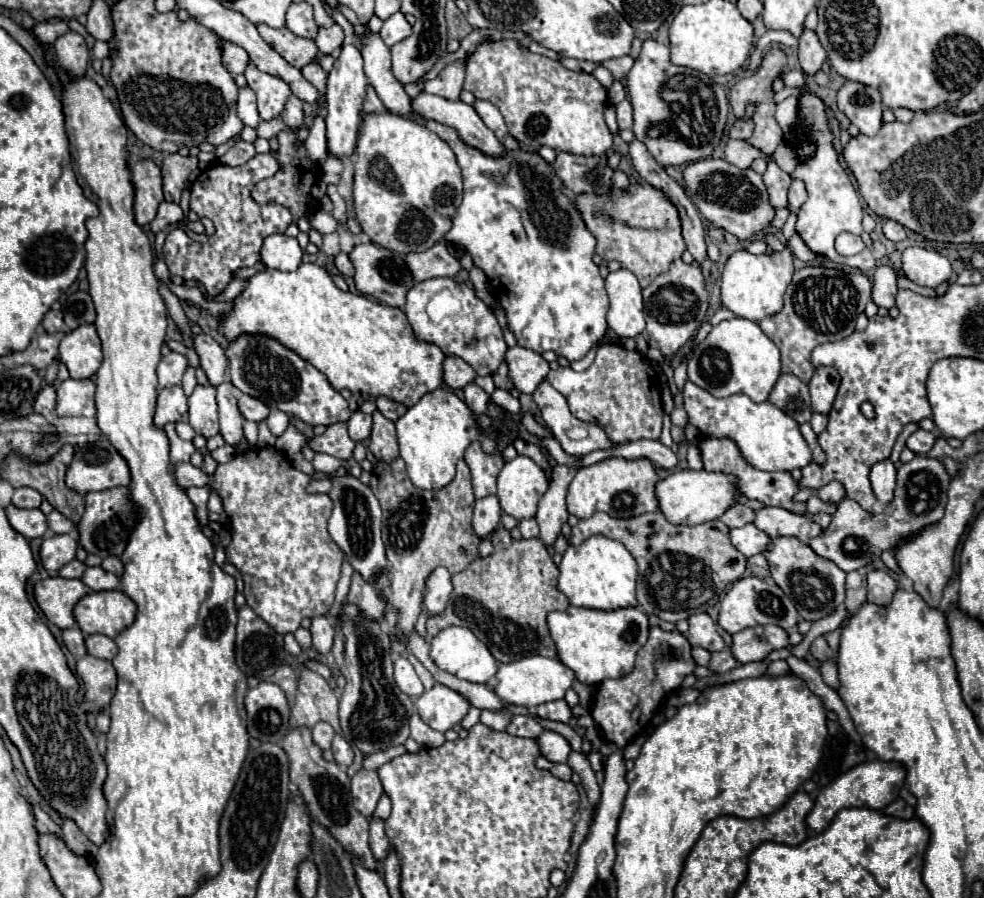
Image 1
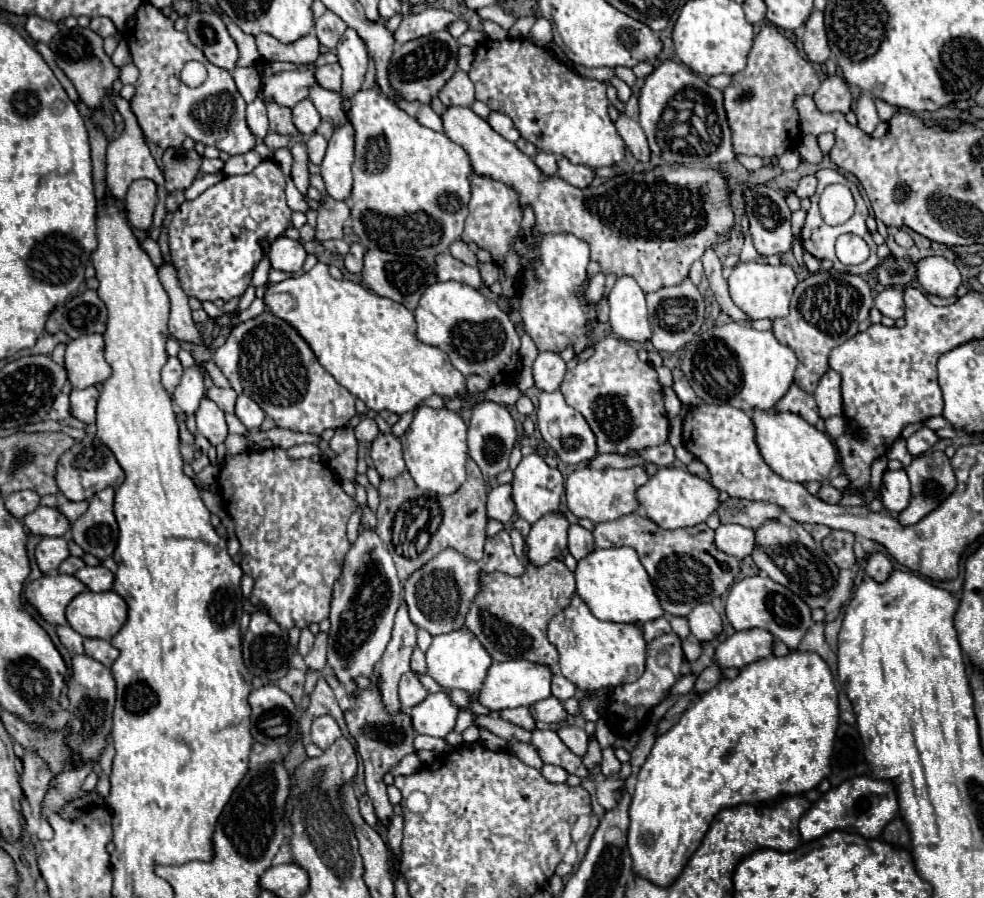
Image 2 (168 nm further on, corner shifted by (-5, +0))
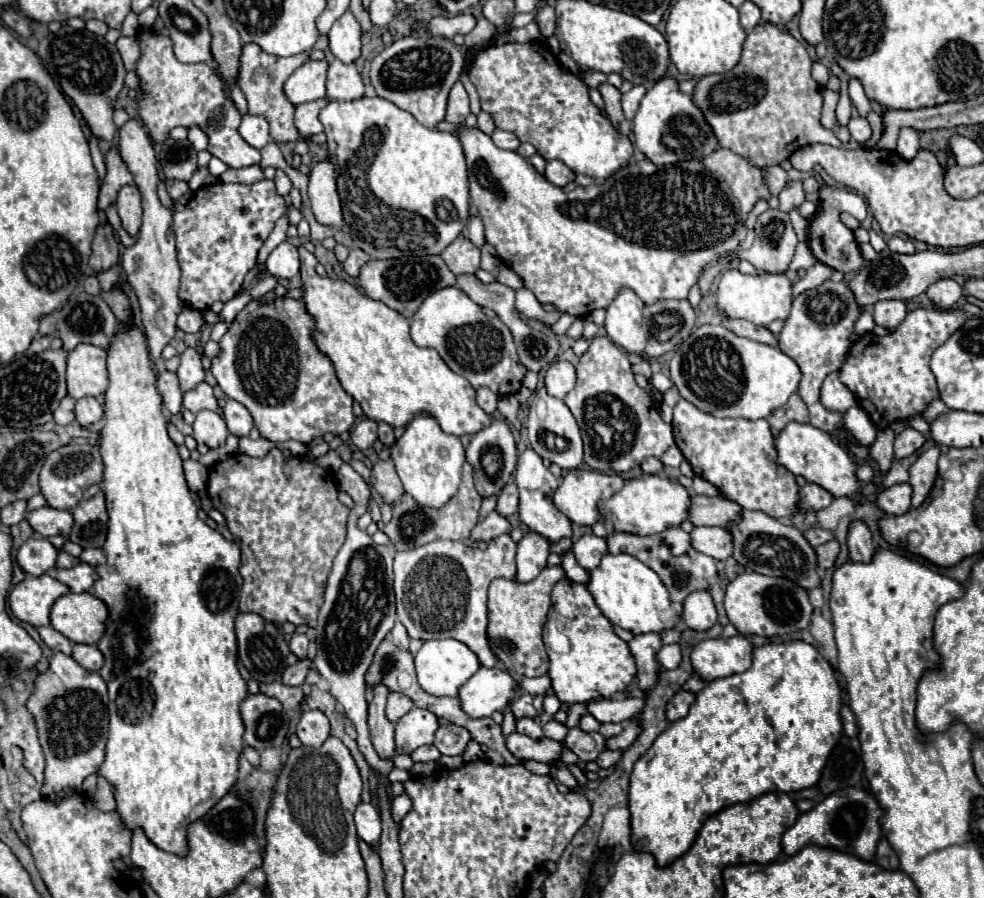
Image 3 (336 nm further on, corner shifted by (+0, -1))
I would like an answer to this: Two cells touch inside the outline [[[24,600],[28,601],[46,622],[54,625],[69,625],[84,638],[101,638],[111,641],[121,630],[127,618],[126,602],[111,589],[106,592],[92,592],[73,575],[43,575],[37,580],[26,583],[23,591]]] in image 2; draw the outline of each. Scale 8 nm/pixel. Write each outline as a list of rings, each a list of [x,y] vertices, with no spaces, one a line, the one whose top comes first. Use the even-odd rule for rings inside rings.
[[[55,572],[53,575],[43,575],[37,580],[26,583],[22,596],[24,600],[36,608],[35,610],[40,614],[39,616],[57,627],[59,625],[67,625],[65,610],[72,598],[80,594],[80,592],[84,592],[84,589],[86,589],[86,586],[73,575]]]
[[[84,589],[72,598],[65,615],[67,625],[80,636],[111,641],[126,623],[127,606],[111,589],[106,592]]]

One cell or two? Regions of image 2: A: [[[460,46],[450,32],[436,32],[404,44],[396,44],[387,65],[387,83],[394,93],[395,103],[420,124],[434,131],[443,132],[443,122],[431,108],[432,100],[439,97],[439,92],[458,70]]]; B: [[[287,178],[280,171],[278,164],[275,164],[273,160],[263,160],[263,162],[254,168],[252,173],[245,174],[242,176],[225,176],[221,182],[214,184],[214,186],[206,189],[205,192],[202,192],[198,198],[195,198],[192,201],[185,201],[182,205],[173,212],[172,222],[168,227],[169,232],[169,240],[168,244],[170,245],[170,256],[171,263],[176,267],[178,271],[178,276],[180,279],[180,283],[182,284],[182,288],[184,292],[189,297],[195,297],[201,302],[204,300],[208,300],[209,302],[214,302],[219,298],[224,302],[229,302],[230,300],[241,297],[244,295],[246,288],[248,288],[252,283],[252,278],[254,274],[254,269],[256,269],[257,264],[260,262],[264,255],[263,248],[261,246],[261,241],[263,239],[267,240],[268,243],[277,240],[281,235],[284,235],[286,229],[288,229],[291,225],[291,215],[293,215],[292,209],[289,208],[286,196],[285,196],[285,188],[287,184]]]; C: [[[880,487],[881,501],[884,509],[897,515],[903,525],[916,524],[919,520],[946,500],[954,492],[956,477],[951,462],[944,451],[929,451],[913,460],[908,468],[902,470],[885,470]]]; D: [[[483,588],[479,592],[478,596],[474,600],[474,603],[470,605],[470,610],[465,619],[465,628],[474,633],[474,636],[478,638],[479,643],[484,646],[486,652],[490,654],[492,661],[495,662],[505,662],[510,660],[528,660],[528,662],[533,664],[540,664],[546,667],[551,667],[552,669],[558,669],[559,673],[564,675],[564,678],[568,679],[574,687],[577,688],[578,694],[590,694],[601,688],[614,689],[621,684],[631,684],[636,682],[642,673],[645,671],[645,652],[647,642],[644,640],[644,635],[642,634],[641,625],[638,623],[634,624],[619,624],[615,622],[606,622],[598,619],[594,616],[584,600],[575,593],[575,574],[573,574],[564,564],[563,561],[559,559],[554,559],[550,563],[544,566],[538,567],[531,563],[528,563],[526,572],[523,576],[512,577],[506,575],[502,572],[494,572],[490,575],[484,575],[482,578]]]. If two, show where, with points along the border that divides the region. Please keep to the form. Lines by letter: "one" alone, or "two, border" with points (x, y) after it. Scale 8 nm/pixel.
A: two, border (394, 98), (398, 96), (410, 102), (418, 102), (430, 106)
B: one
C: two, border (905, 469), (905, 474), (910, 482), (909, 504), (897, 515)
D: two, border (575, 593), (567, 605), (549, 620), (546, 628), (547, 639), (558, 655), (557, 668)

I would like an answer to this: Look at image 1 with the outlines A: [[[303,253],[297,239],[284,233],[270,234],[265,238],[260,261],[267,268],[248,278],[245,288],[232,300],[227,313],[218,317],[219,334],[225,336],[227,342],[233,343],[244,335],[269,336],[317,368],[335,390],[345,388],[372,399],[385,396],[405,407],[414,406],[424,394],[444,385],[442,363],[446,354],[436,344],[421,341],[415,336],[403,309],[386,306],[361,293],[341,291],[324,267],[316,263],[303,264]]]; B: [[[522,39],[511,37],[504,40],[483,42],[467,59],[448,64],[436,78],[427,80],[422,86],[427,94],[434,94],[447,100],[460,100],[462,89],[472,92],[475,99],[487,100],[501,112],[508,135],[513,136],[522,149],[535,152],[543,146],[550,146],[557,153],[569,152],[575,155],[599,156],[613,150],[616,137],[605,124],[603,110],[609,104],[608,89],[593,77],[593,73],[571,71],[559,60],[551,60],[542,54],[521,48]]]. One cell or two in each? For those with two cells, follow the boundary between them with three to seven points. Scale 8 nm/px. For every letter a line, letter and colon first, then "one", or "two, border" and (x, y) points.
A: two, border (302, 263), (289, 271), (272, 267), (267, 268)
B: two, border (466, 59), (465, 74), (464, 88)

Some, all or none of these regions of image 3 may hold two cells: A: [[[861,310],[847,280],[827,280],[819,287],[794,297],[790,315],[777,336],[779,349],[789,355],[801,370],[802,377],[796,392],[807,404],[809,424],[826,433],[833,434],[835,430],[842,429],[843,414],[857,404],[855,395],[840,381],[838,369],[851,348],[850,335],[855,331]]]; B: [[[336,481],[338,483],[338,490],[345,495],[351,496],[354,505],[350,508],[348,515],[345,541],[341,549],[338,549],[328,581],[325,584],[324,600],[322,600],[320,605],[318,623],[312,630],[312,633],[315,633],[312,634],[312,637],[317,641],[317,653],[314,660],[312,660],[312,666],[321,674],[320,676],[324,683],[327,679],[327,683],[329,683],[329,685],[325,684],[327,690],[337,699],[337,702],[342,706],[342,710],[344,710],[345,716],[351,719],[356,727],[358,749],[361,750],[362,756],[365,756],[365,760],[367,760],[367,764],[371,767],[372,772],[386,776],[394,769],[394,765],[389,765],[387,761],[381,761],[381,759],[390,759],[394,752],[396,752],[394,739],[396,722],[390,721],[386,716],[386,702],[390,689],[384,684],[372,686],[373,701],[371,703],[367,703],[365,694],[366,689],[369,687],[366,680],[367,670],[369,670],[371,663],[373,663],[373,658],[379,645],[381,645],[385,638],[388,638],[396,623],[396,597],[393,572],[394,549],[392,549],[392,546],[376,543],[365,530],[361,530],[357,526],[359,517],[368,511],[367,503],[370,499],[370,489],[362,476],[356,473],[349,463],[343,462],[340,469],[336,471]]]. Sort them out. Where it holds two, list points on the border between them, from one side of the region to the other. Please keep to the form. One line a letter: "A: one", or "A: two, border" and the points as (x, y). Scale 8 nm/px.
A: two, border (837, 372), (831, 372), (822, 381), (818, 400), (828, 410), (842, 414)
B: two, border (368, 703), (367, 726), (369, 738), (372, 747), (382, 758)

